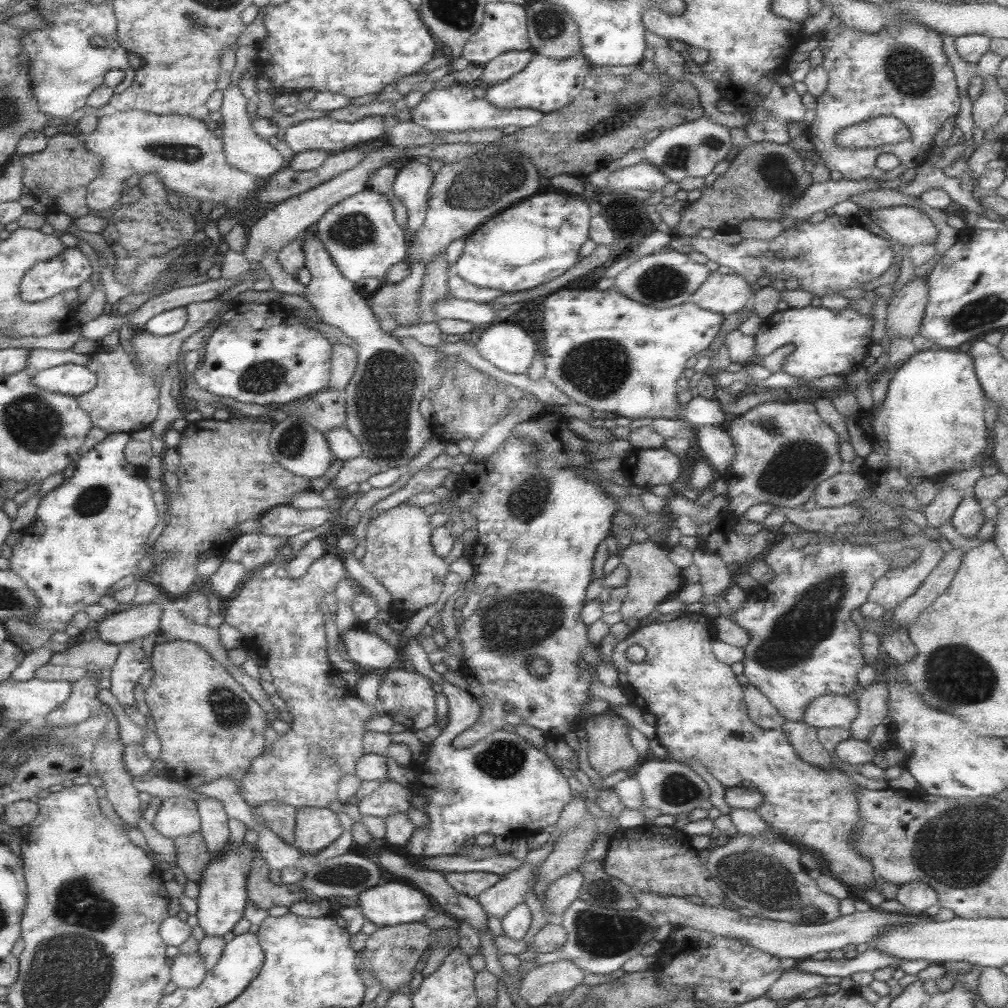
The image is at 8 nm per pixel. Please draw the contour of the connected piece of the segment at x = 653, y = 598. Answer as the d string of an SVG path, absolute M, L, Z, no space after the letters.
M648 538L643 542L632 542L628 545L622 553L620 564L629 570L629 578L625 584L628 596L624 598L620 608L622 621L648 617L650 613L654 613L659 608L660 604L670 596L678 594L678 591L688 584L683 577L682 569L672 564L669 552Z

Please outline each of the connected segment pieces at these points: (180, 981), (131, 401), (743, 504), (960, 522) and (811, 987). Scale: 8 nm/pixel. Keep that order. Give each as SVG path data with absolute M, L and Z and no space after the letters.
M198 952L179 954L170 965L170 978L177 988L198 988L207 968Z
M216 298L208 302L188 304L185 306L188 313L186 324L182 330L168 336L156 336L145 329L135 330L130 338L130 344L134 348L136 358L138 358L139 369L132 363L130 355L124 351L124 346L121 343L114 350L98 347L91 353L85 364L86 368L96 374L96 385L89 392L77 397L79 407L88 413L89 419L92 420L92 426L101 428L108 434L131 434L149 428L158 414L158 395L160 395L162 387L162 372L168 369L175 373L184 341L198 332L198 329L207 324L214 316L222 316L233 306L233 304L224 304Z
M807 400L761 403L725 423L724 428L728 431L734 448L737 450L731 467L724 474L724 479L730 484L729 493L726 495L729 504L726 508L735 517L744 517L750 522L762 523L768 514L772 514L774 507L784 510L784 508L792 508L808 502L818 483L846 469L838 453L840 437L818 415L813 403Z
M964 497L953 512L951 522L958 534L970 538L977 536L985 523L984 505L975 497Z
M801 970L784 971L774 984L765 992L772 1000L776 1001L777 1006L782 1006L786 1000L796 998L798 995L810 995L816 993L821 984L826 983L826 976L808 974Z

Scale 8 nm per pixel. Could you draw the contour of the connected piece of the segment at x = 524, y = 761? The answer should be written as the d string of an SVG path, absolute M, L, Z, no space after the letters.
M412 639L405 640L401 653L412 661L415 671L431 681L442 686L442 694L448 698L448 725L442 727L440 736L429 745L430 752L426 762L412 766L417 774L417 780L412 782L408 788L413 793L424 795L427 798L426 816L429 824L423 828L415 828L410 840L404 844L407 856L410 857L435 857L438 855L454 855L467 838L478 836L478 834L493 834L504 836L510 832L525 832L527 835L542 831L546 826L556 824L560 811L564 805L572 802L572 789L566 776L560 772L559 767L554 765L547 753L528 743L526 739L514 732L496 730L490 736L476 741L468 748L454 748L453 740L456 736L468 731L472 725L480 719L481 706L474 700L473 696L466 690L460 689L454 683L449 682L440 673L432 669L428 654Z

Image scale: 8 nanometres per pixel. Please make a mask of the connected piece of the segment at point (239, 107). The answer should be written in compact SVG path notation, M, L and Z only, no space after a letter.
M230 83L223 90L223 102L220 108L220 115L223 120L223 134L222 148L224 148L224 156L226 156L226 162L228 166L244 172L244 174L250 174L250 176L256 176L261 180L266 180L278 173L282 166L287 164L284 158L281 156L278 150L275 150L267 140L260 138L256 135L254 129L252 129L252 117L254 115L249 114L247 110L248 101L240 91L238 85Z

